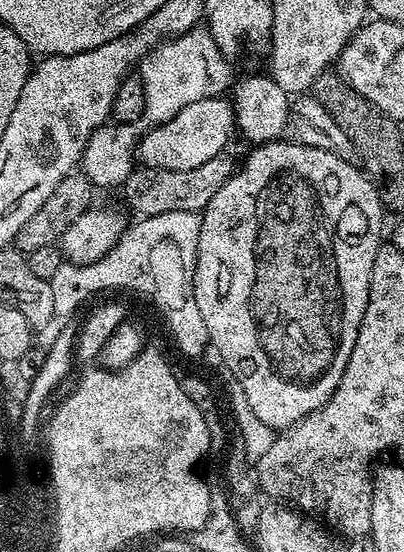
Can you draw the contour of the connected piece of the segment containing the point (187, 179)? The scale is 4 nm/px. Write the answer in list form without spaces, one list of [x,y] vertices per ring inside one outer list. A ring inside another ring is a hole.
[[[228,156],[205,160],[198,168],[189,168],[185,172],[173,172],[169,168],[136,168],[124,180],[121,193],[123,198],[136,210],[139,216],[157,216],[165,212],[206,210],[209,200],[217,196],[221,184],[231,179],[237,169],[237,162]]]

